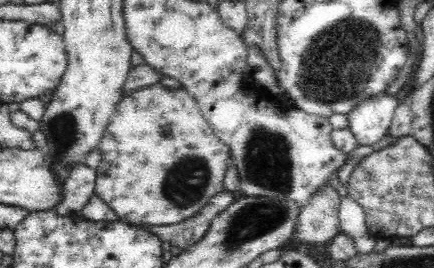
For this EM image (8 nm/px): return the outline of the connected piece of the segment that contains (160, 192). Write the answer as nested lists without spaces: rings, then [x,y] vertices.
[[[153,84],[146,88],[133,91],[130,95],[125,95],[118,103],[115,113],[111,116],[109,125],[105,126],[99,142],[97,142],[97,148],[101,153],[101,161],[96,170],[96,184],[94,194],[101,197],[115,211],[117,218],[124,223],[130,225],[141,226],[167,226],[183,222],[187,218],[197,214],[216,194],[221,194],[224,189],[224,179],[227,172],[227,168],[231,166],[232,160],[229,154],[229,147],[221,142],[211,127],[207,125],[207,122],[203,119],[196,101],[191,98],[191,95],[183,89],[171,89],[161,86],[161,84]]]

